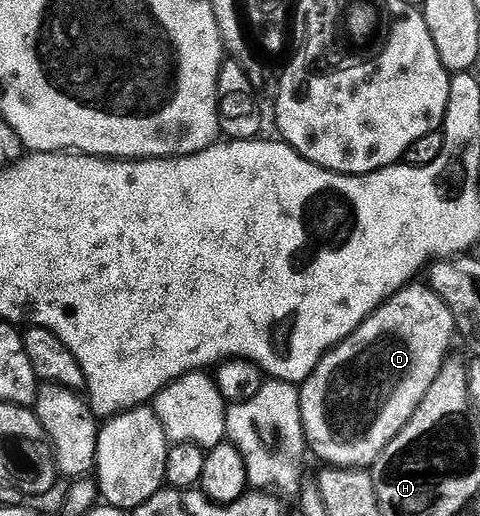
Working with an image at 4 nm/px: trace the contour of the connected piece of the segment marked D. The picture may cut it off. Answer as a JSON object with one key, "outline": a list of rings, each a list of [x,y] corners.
{"outline":[[[414,282],[400,288],[390,300],[386,300],[384,304],[379,305],[344,342],[338,344],[336,348],[330,348],[322,356],[321,361],[317,364],[317,369],[305,379],[304,384],[300,385],[305,443],[311,449],[312,455],[314,452],[319,459],[325,460],[321,462],[334,468],[360,468],[365,470],[375,463],[381,451],[399,434],[399,430],[403,430],[403,426],[407,426],[411,414],[415,414],[415,410],[419,406],[419,402],[423,402],[427,390],[431,390],[431,382],[435,382],[435,378],[439,378],[441,368],[450,359],[449,347],[452,346],[453,340],[455,341],[456,331],[457,324],[453,321],[453,315],[447,306],[447,302],[443,302],[443,298],[439,298],[439,294],[435,294],[428,283]]]}

